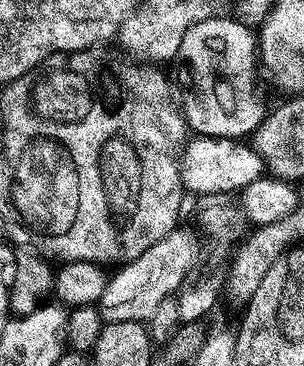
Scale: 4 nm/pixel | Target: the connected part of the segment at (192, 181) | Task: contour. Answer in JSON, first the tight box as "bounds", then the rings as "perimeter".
{"bounds":[180,136,265,196],"perimeter":[[[204,136],[191,138],[183,148],[180,164],[183,188],[195,196],[210,193],[241,192],[247,185],[264,175],[265,165],[255,148],[234,139],[214,139]]]}

